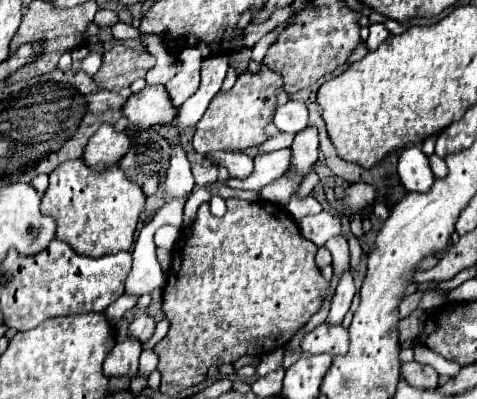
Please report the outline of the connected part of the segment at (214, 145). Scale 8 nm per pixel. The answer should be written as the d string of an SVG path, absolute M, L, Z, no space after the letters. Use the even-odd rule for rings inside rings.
M261 67L257 75L253 75L251 71L243 71L229 91L219 91L209 103L209 109L195 125L193 149L205 155L215 149L241 151L249 147L259 147L265 141L265 133L263 133L265 119L273 115L273 95L281 83L283 83L281 75L271 71L269 67Z

